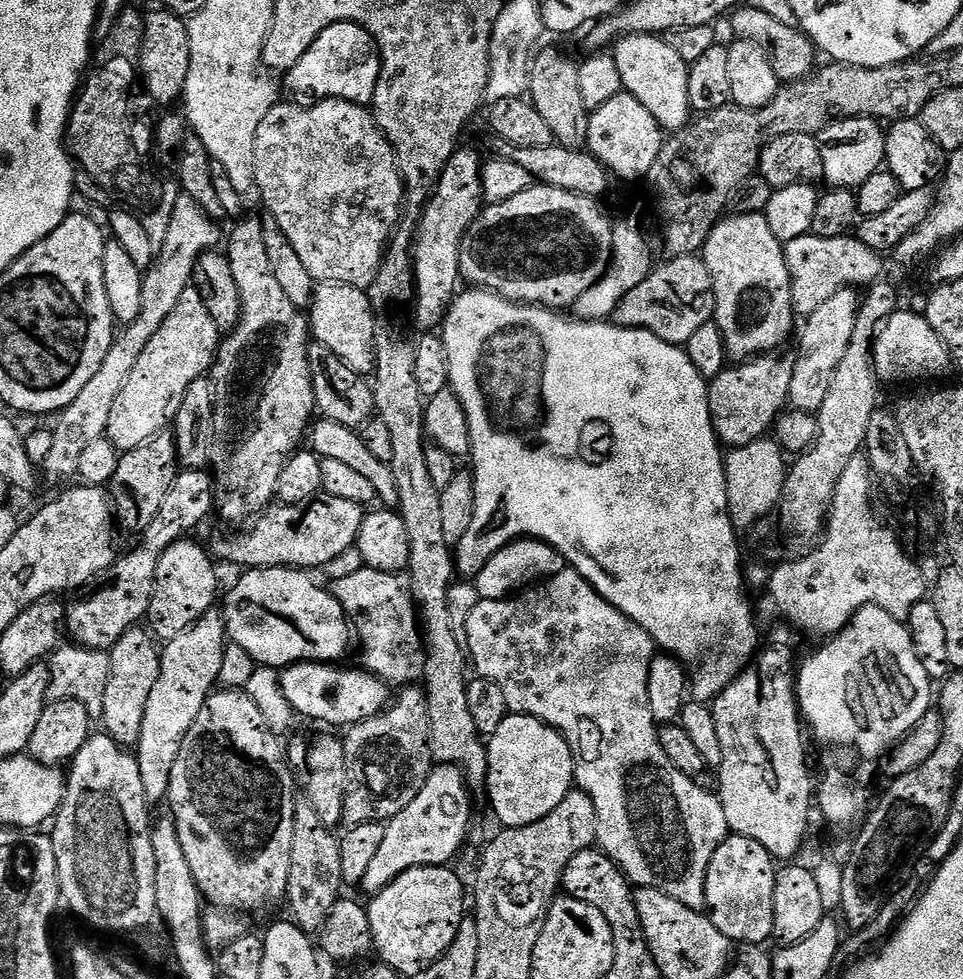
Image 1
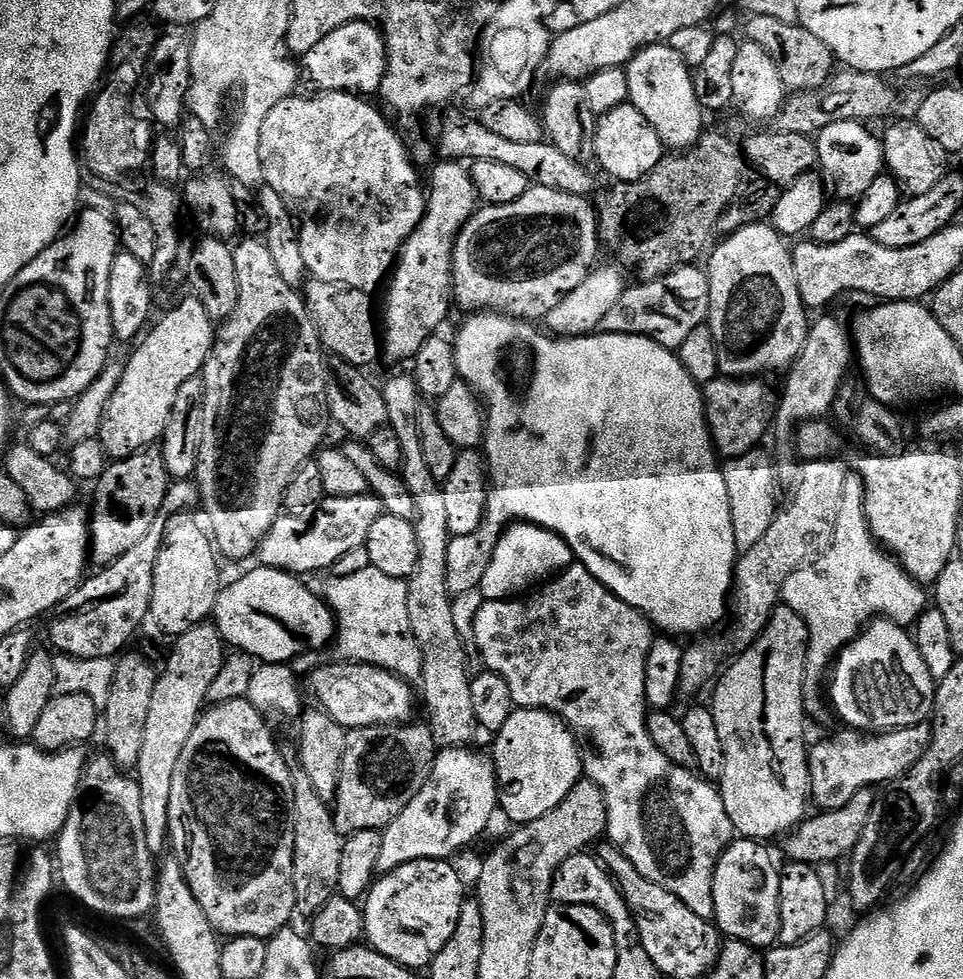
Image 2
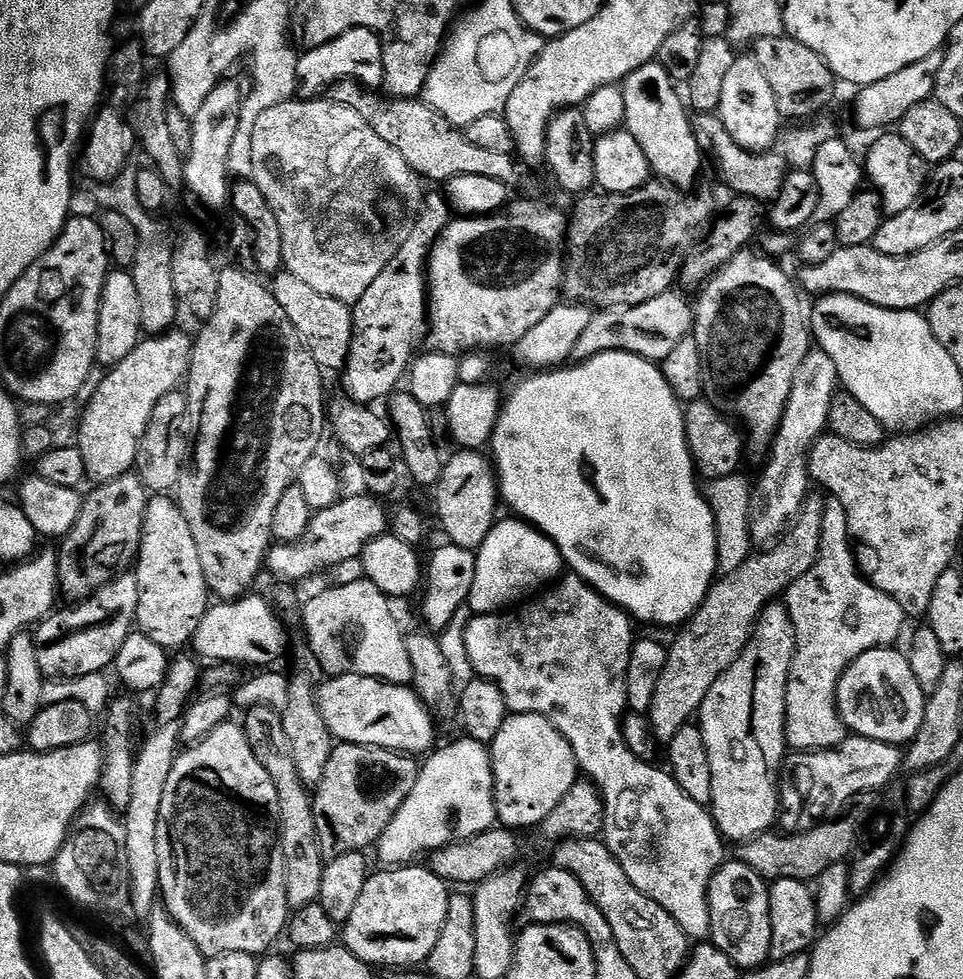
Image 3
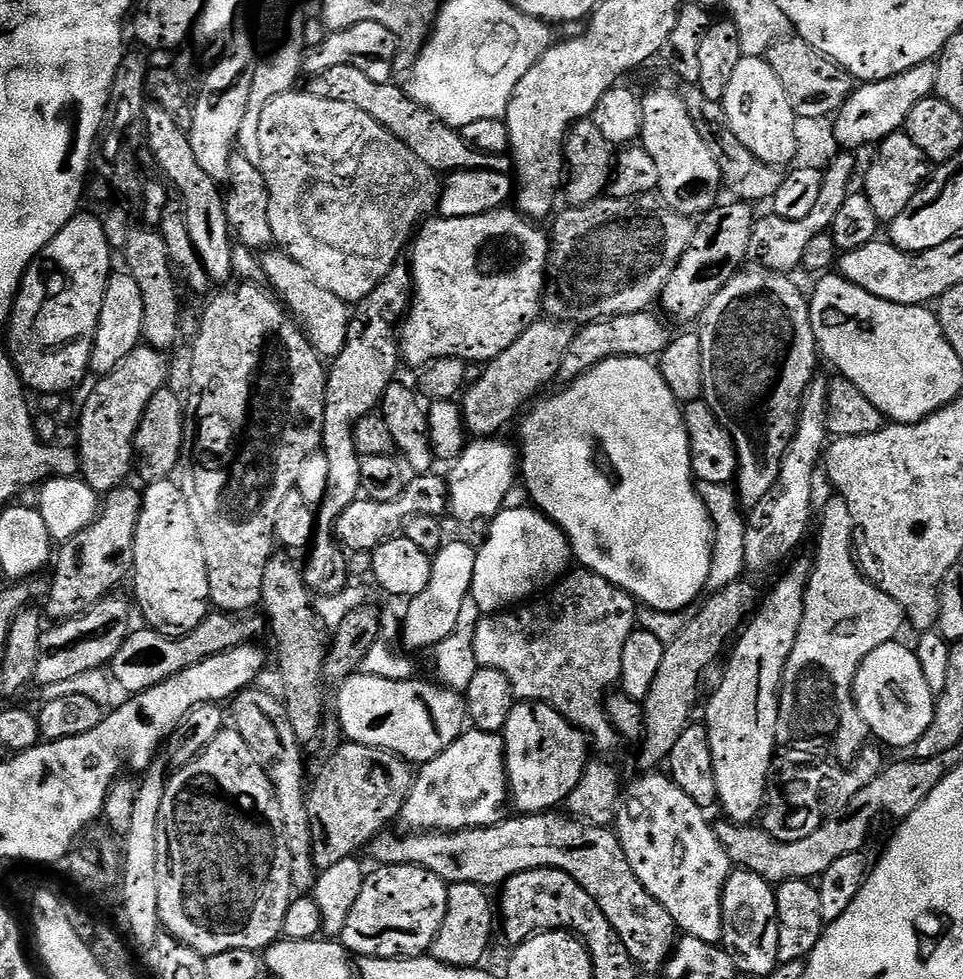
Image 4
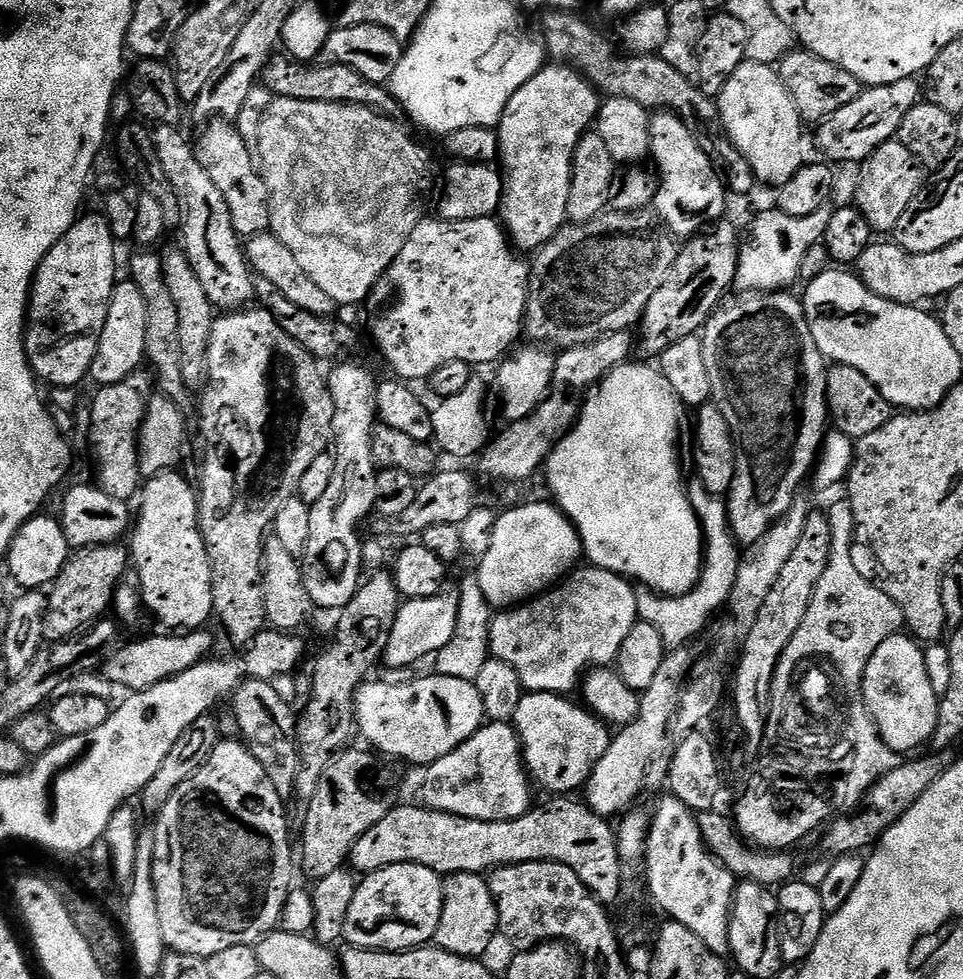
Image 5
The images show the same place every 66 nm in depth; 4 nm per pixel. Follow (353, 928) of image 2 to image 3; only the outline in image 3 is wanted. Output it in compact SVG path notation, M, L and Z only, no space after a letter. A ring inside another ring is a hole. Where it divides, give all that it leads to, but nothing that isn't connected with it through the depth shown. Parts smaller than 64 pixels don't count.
M355 850L353 852L341 851L340 856L336 856L332 861L327 861L324 869L324 877L321 880L319 902L310 903L295 913L294 919L290 924L290 933L292 940L298 944L301 949L315 949L331 945L336 934L338 936L338 924L332 921L332 916L339 922L347 921L348 916L354 910L354 902L358 902L358 897L362 895L362 886L366 886L370 875L368 860L363 856L363 851ZM321 905L332 911L332 916Z

